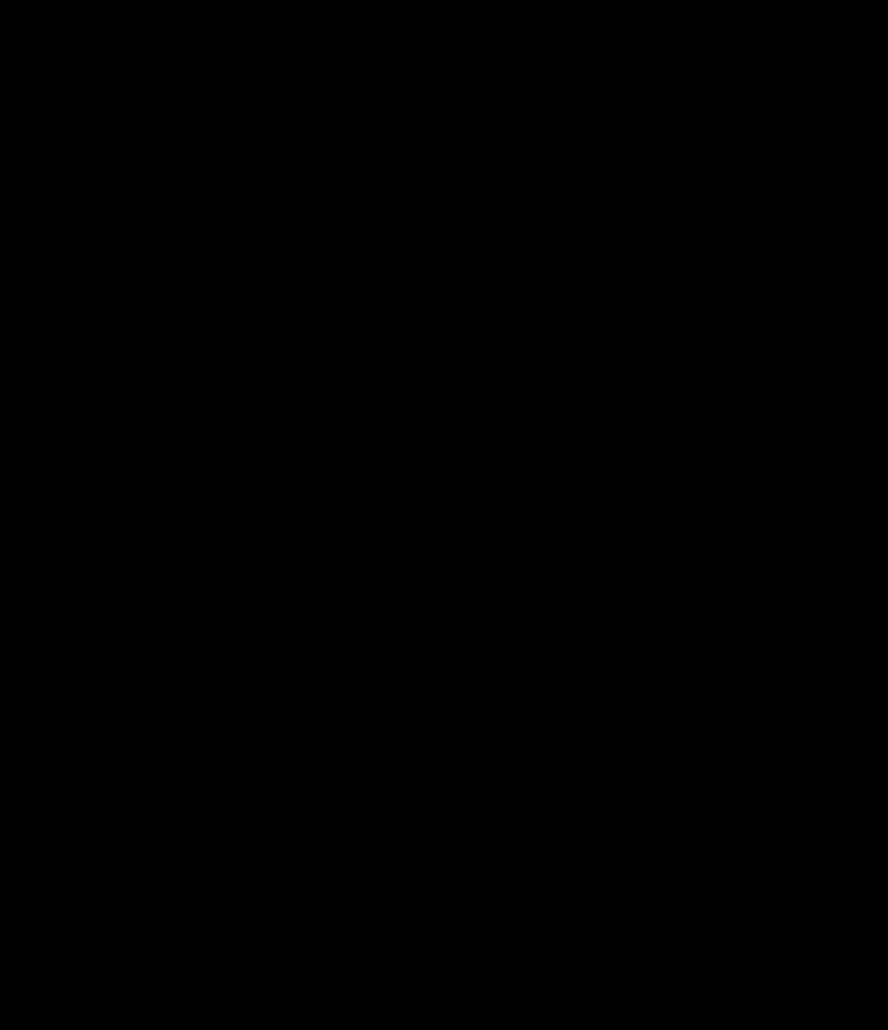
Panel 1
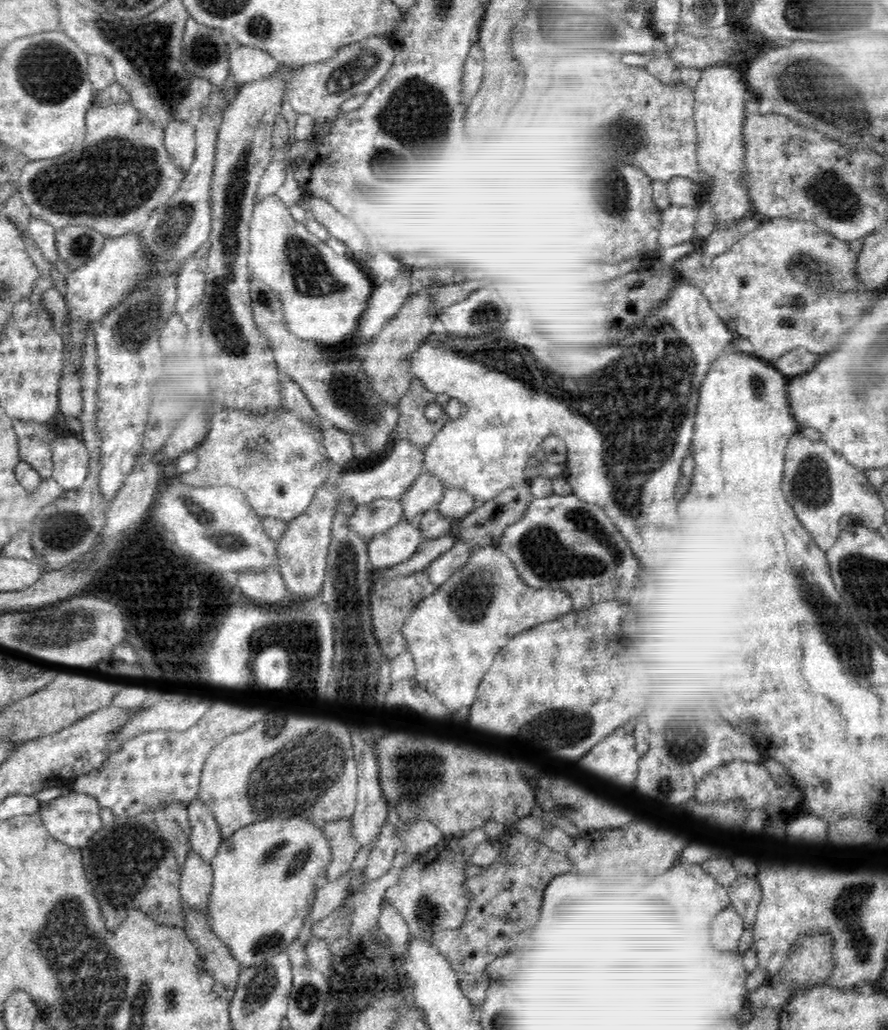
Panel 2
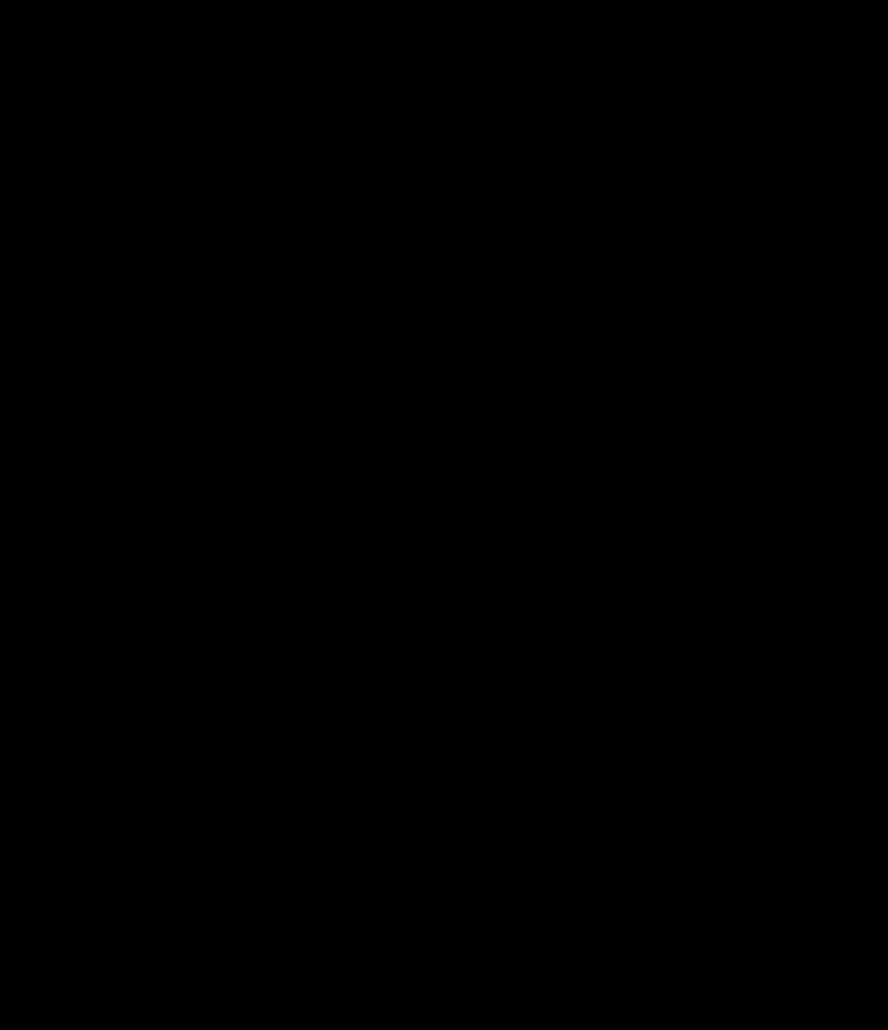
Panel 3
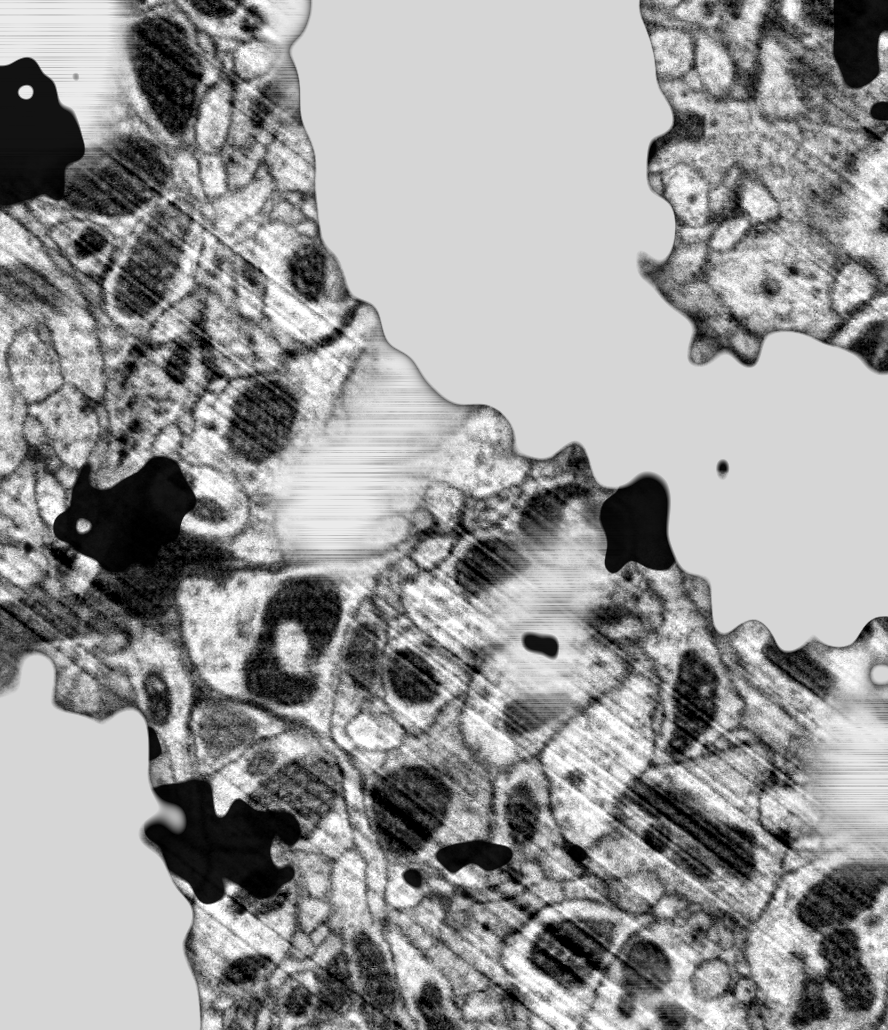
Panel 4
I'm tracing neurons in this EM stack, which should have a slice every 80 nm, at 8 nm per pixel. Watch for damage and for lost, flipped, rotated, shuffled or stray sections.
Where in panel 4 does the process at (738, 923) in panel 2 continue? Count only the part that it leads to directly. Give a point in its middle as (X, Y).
(712, 980)

